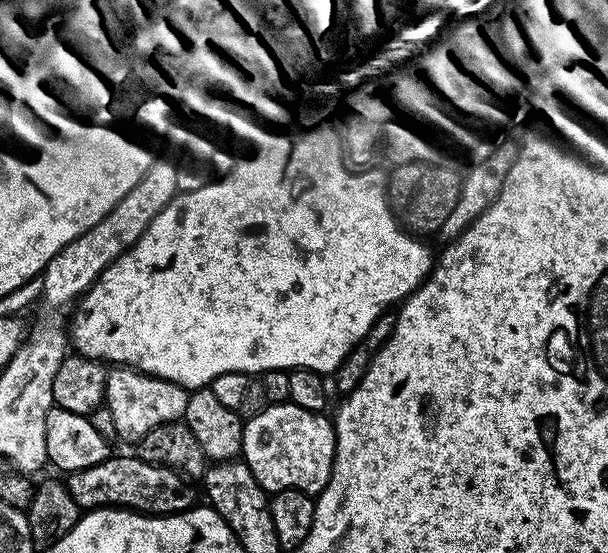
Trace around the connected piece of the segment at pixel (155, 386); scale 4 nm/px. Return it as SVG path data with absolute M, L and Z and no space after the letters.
M112 366L108 368L104 404L108 406L111 417L114 418L119 439L135 442L150 434L154 426L162 426L166 422L175 420L183 421L188 394L189 389L169 380L147 376L146 373L138 372L135 368Z

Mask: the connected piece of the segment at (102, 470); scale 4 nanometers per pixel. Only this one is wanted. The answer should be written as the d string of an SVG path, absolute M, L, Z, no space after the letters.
M116 454L109 455L108 459L98 462L98 466L90 466L89 468L83 468L77 472L67 473L66 483L70 494L74 498L74 502L80 507L81 510L91 510L93 508L131 508L133 512L146 512L153 516L173 516L179 512L189 512L193 511L193 507L196 504L196 492L198 496L198 488L194 485L195 483L189 482L185 477L181 476L179 472L175 472L172 468L161 468L159 464L151 464L145 460L140 459L139 456L135 454L129 454L129 456L116 456Z

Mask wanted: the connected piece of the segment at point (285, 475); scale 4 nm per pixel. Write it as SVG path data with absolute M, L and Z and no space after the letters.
M285 402L269 404L256 418L244 421L242 459L265 492L297 488L318 494L327 486L336 457L336 429L326 417L324 412L302 410L302 406Z

